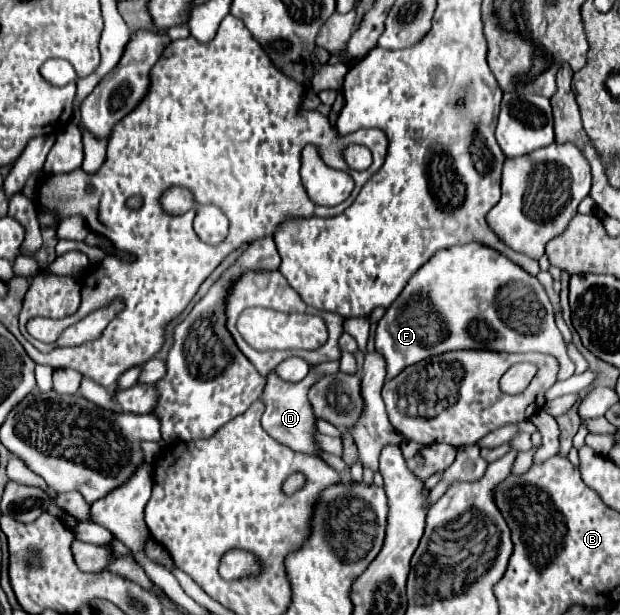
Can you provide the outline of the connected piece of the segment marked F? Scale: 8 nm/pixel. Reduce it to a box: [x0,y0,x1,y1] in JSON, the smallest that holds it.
[376,243,574,381]

